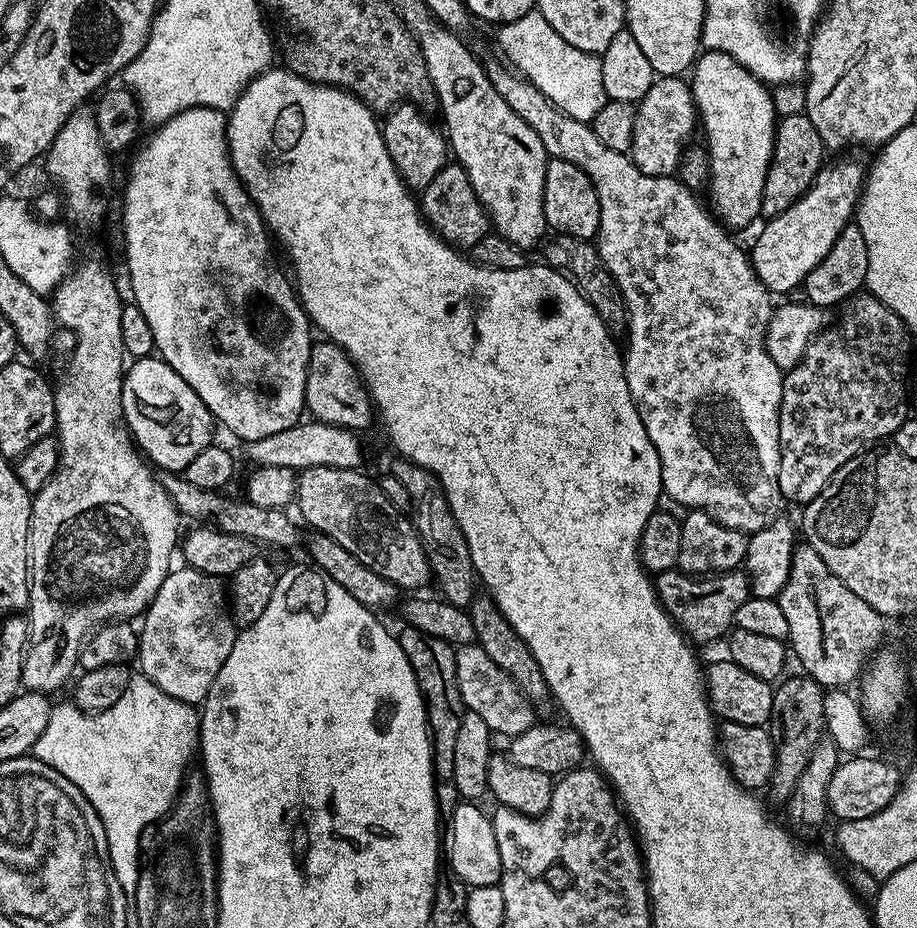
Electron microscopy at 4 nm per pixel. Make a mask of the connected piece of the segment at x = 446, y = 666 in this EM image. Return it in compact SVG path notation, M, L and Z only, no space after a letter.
M404 626L401 629L398 639L414 670L420 693L424 696L424 709L428 712L428 726L432 737L432 770L436 779L436 806L441 817L450 818L458 803L456 787L452 781L454 745L458 739L458 726L462 726L466 711L456 681L456 648L442 642L442 638L434 638L434 634L422 634L422 630L417 628Z

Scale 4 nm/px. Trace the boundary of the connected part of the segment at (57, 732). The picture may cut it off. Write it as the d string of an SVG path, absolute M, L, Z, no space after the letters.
M136 674L133 675L132 683L128 685L126 694L122 694L122 698L118 698L118 702L114 702L114 706L110 706L101 712L84 712L72 702L60 705L57 703L52 709L52 717L46 722L46 730L42 730L42 734L35 737L30 752L36 759L46 762L46 766L54 766L54 770L58 770L58 774L70 778L70 782L74 782L74 786L78 786L78 790L82 790L82 794L86 794L90 806L94 806L98 818L102 818L102 826L106 830L106 842L110 850L110 862L114 874L118 878L118 882L124 887L125 893L132 894L135 893L136 884L140 880L140 862L142 859L140 839L143 838L144 831L148 827L149 831L153 825L163 820L168 815L172 805L176 803L176 798L180 794L180 785L183 784L185 775L189 771L188 763L191 762L192 756L194 760L197 755L199 742L200 712L193 705L166 694L164 690L160 689L158 685L152 684L143 674Z

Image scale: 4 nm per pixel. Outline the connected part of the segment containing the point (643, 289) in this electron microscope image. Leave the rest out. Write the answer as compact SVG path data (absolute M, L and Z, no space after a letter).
M503 63L488 64L486 71L494 90L506 98L506 106L542 138L542 146L548 151L549 157L562 162L570 162L570 166L578 166L590 178L594 190L598 194L598 206L600 207L600 221L594 237L594 243L606 270L614 278L618 290L624 299L624 305L628 311L628 349L623 349L624 373L626 382L630 386L630 394L638 414L642 418L642 426L646 426L646 434L650 434L650 442L658 450L658 462L662 482L662 492L684 503L690 510L708 512L722 526L730 526L734 530L745 534L751 534L770 526L781 515L780 504L782 497L778 486L778 470L780 469L780 399L782 398L782 386L784 385L784 372L778 366L774 366L774 358L770 358L764 336L768 333L768 323L774 311L773 297L765 288L762 281L756 277L756 271L752 268L749 253L744 252L731 240L729 233L723 224L716 219L715 215L707 207L699 204L697 193L690 191L679 179L672 176L651 176L642 174L638 166L634 166L631 155L610 150L598 138L591 123L570 118L556 105L551 104L540 90L532 83L515 71L509 70Z

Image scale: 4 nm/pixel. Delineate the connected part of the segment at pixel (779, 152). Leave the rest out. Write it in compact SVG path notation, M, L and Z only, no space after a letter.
M807 114L799 115L781 115L776 125L772 161L766 176L766 186L762 188L761 217L771 218L790 210L794 202L808 193L808 187L814 183L826 163L826 149L822 138L818 138L818 130L814 130L814 122L810 122Z

